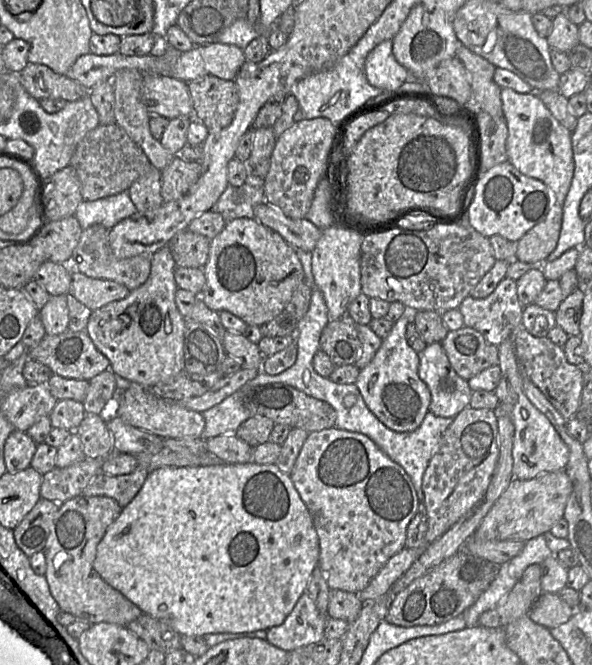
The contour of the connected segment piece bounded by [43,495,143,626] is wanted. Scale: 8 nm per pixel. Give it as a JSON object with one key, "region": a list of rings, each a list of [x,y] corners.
{"region":[[[79,495],[58,504],[59,509],[43,549],[47,563],[46,574],[44,575],[52,596],[57,601],[61,611],[74,615],[76,619],[85,619],[90,624],[107,622],[126,626],[142,615],[142,610],[120,591],[109,585],[94,568],[97,545],[103,538],[107,528],[120,515],[122,507],[116,500],[108,496]]]}

